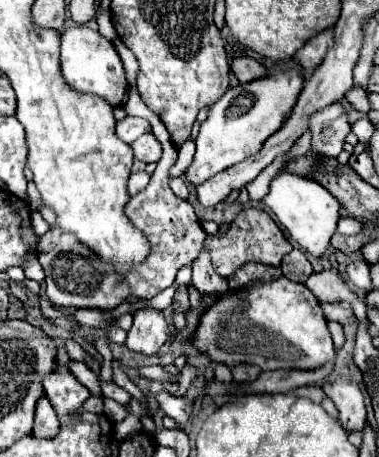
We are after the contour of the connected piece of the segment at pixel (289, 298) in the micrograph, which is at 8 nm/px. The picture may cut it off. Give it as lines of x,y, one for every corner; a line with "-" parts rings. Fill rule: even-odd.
278,276
272,282
254,280
240,290
226,292
220,298
216,298
216,302
206,312
202,312
200,324
190,344
200,354
206,354
212,364
226,364
228,368
238,364
256,364
262,370
278,370
278,368
312,370
334,358
334,344
318,298
304,284
292,282
284,276

